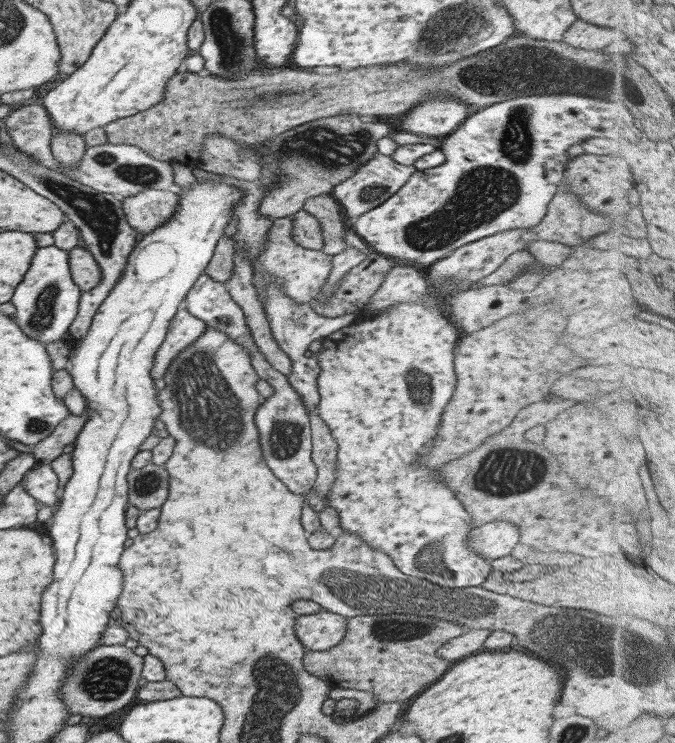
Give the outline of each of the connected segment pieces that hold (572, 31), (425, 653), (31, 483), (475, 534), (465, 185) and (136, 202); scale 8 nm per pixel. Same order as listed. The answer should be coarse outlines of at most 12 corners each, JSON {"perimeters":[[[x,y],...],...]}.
{"perimeters":[[[576,19],[563,41],[574,48],[600,51],[629,47],[624,30]],[[405,612],[347,618],[306,671],[406,705],[452,662],[466,631]],[[36,463],[24,477],[24,489],[53,507],[58,476],[50,463]],[[495,520],[474,527],[468,547],[493,561],[519,543],[518,525]],[[624,102],[472,111],[351,229],[416,267],[546,215],[570,146],[639,133]],[[177,189],[124,197],[136,232],[151,233],[178,207]]]}

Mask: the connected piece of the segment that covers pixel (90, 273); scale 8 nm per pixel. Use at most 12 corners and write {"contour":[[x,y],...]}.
{"contour":[[72,248],[69,265],[81,292],[96,289],[102,271],[88,249]]}

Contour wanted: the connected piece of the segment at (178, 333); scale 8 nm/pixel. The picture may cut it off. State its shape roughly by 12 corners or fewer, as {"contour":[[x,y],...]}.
{"contour":[[182,305],[160,344],[152,379],[206,330],[206,324]]}

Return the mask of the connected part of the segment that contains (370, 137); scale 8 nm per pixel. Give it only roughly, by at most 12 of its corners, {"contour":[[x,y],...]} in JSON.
{"contour":[[332,116],[262,150],[258,213],[328,195],[390,136],[382,116]]}

